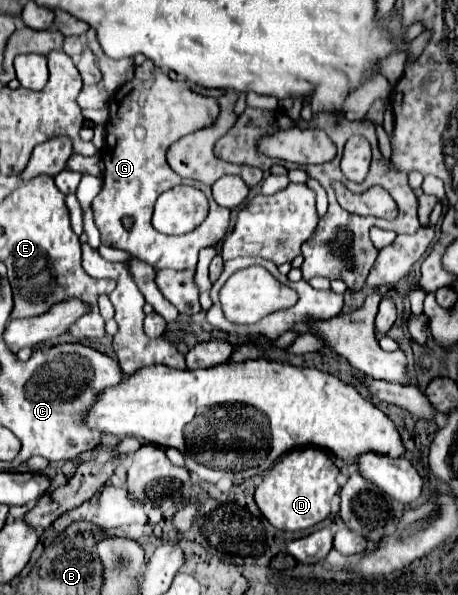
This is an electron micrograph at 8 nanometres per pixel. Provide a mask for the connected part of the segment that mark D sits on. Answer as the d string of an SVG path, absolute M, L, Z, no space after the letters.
M304 446L288 452L266 472L264 480L256 488L254 500L260 512L280 530L306 530L330 516L332 498L338 492L338 468L330 456L316 446Z

